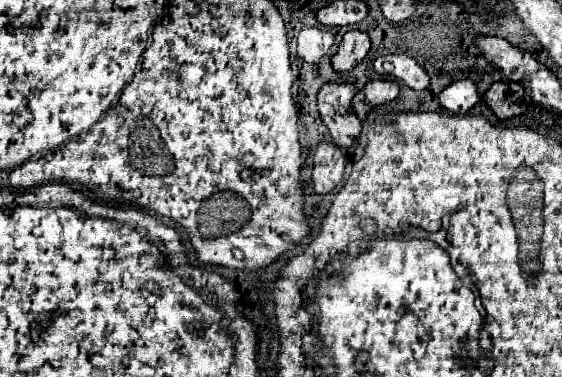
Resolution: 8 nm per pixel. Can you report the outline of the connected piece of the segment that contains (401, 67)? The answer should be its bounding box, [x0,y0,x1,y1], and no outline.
[375,54,429,90]

